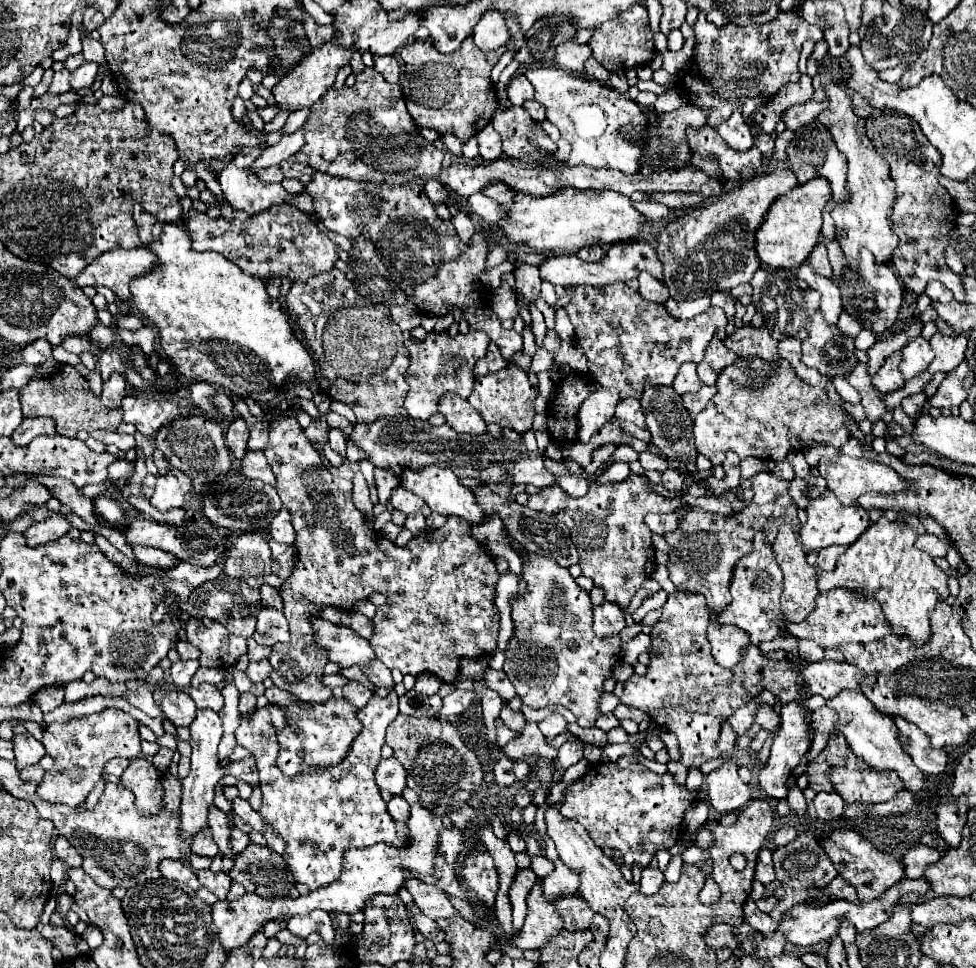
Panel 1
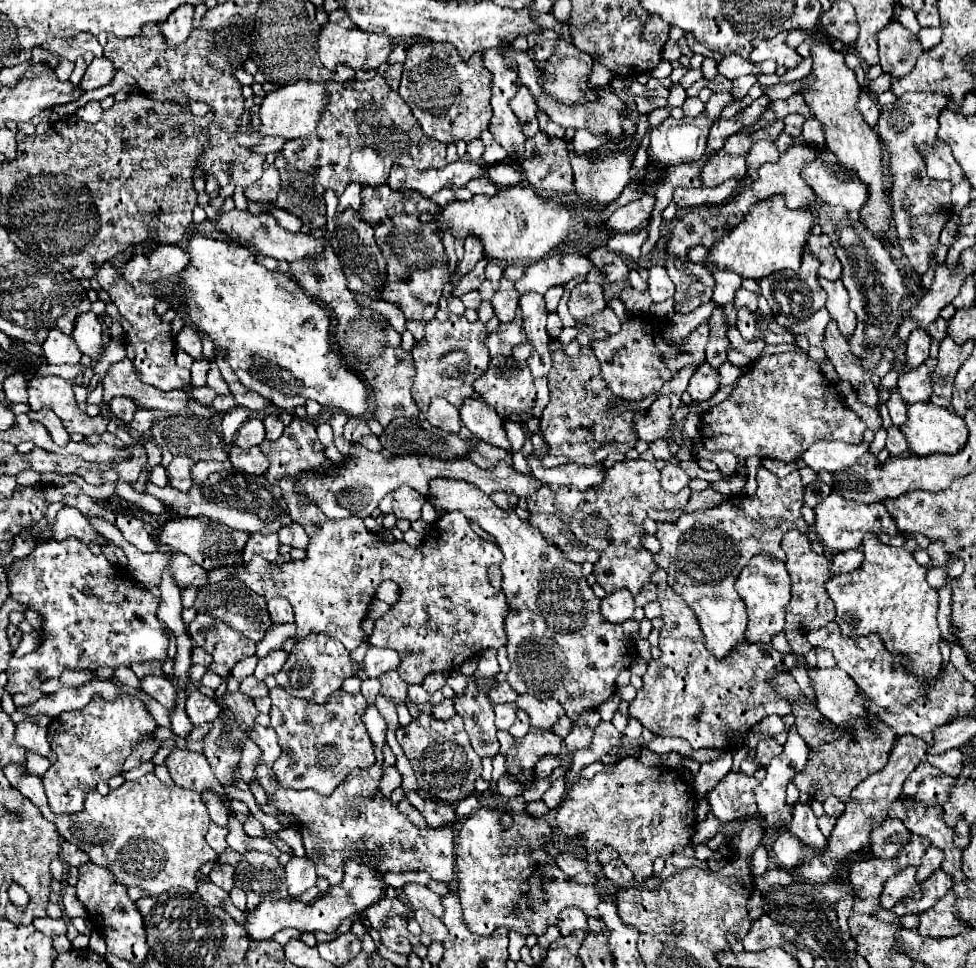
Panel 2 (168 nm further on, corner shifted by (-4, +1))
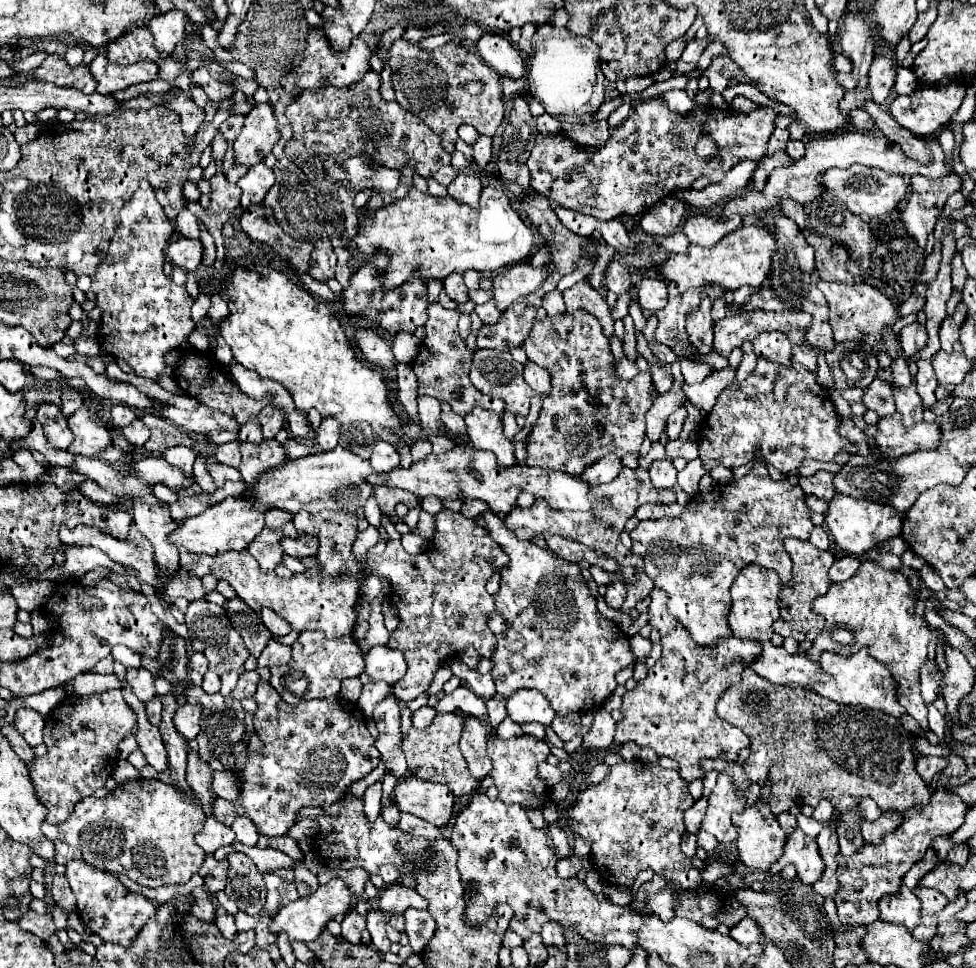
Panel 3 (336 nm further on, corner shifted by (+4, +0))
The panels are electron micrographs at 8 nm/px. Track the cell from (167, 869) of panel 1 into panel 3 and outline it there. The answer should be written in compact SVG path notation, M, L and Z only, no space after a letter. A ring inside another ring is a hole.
M216 904L216 926L218 930L224 934L224 938L228 940L234 940L238 930L236 930L236 924L234 924L234 916L230 916L222 906Z

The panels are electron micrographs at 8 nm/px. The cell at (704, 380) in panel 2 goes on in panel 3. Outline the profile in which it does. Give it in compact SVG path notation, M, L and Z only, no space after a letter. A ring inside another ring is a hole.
M724 368L724 370L714 370L708 378L704 378L698 384L686 384L684 382L684 392L688 396L688 400L700 410L702 418L706 418L712 410L712 406L716 404L718 394L734 382L736 370L734 368Z

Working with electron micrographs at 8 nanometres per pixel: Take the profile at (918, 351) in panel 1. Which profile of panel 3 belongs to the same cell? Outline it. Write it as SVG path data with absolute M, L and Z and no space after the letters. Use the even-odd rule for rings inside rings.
M910 384L908 388L894 390L894 400L896 400L896 412L902 414L902 424L912 426L914 422L922 420L922 400L916 392L916 384Z

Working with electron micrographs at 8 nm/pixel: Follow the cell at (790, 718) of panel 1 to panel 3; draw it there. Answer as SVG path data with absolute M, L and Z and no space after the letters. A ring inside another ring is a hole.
M752 804L734 818L734 826L738 828L738 860L750 870L768 872L782 856L786 844L784 830L780 828L776 816L772 816L766 804Z

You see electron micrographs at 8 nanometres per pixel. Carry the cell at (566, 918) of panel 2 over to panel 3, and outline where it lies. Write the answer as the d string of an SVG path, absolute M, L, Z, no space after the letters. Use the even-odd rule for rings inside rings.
M548 922L542 928L542 938L544 938L546 946L564 946L566 944L564 930L560 926L556 926L556 922Z

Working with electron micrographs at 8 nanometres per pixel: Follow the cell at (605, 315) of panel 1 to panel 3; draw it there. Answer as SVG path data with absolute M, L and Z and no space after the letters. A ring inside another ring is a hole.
M622 358L620 362L616 362L616 372L618 372L618 378L634 378L638 368L628 358Z

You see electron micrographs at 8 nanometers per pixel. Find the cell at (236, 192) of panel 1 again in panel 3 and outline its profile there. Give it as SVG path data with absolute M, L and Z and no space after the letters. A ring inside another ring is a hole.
M266 164L252 166L244 178L238 180L238 186L242 190L242 208L250 208L254 204L262 204L266 192L270 190L274 182L274 172Z

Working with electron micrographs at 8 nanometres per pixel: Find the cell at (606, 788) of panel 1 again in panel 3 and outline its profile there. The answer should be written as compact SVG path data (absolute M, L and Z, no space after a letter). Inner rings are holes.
M630 760L630 762L620 762L616 766L610 766L610 774L602 782L590 784L590 788L582 792L576 804L568 810L568 818L570 818L572 832L584 836L592 844L594 870L608 884L632 886L638 872L652 868L656 874L664 876L668 882L680 884L682 890L694 890L702 884L702 876L694 868L692 860L686 858L680 850L680 840L686 832L682 814L692 804L694 800L688 792L688 782L682 782L676 770L666 770L658 764L646 766L640 760Z

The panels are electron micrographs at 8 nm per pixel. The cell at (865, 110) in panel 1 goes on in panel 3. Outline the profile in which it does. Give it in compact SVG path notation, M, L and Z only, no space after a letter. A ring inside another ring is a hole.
M854 108L850 112L850 124L856 130L860 130L860 132L866 132L866 130L872 130L874 128L874 122L870 122L870 116L862 108Z

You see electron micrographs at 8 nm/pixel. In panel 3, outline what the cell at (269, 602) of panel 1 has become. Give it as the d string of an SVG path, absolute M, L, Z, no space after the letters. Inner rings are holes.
M262 608L262 622L268 626L268 630L274 634L274 636L286 636L292 628L290 628L290 624L284 620L284 618L280 618L274 610L270 610L270 608Z

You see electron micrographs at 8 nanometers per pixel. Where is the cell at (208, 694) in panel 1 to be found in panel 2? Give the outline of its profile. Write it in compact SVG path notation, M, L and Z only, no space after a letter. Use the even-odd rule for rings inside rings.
M194 689L188 693L186 713L194 725L200 725L206 721L214 721L222 713L222 707L218 707L218 703L214 699L210 699L204 693L200 693L198 689Z

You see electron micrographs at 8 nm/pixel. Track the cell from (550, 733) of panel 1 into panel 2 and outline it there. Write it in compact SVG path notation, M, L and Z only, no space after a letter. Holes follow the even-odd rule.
M518 695L516 705L530 715L530 725L538 729L552 729L552 725L564 715L562 705L556 699L534 699L532 695Z

